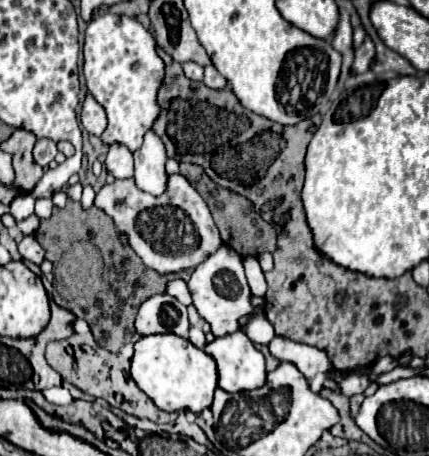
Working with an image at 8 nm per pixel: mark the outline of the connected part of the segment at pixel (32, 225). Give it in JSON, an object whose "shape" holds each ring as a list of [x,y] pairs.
{"shape":[[[31,214],[29,218],[17,222],[17,228],[19,228],[19,232],[21,232],[23,236],[25,236],[25,234],[35,234],[37,226],[39,226],[39,218],[37,218],[35,214]]]}

